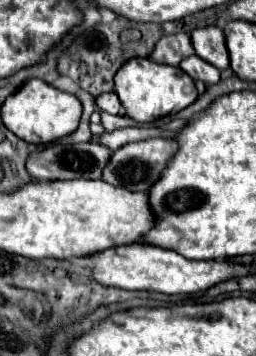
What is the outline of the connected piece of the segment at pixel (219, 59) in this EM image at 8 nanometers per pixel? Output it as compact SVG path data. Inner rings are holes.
M210 25L210 27L202 27L202 29L194 29L192 31L192 45L194 45L198 57L212 63L220 71L230 67L228 49L226 49L224 33L220 27Z

